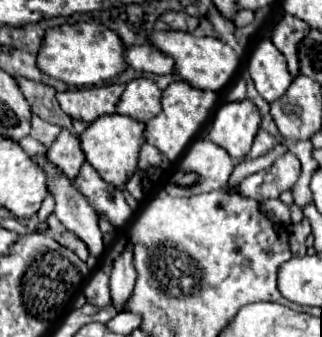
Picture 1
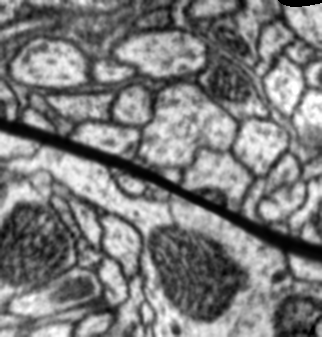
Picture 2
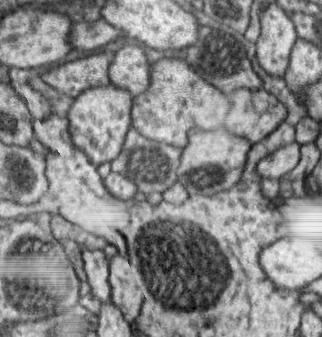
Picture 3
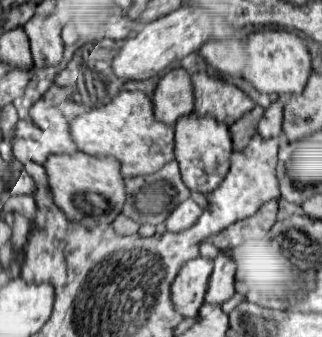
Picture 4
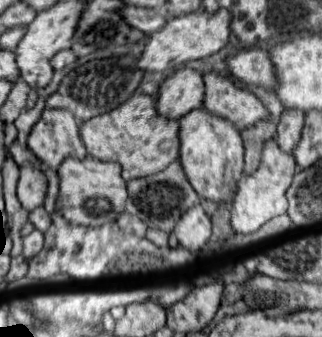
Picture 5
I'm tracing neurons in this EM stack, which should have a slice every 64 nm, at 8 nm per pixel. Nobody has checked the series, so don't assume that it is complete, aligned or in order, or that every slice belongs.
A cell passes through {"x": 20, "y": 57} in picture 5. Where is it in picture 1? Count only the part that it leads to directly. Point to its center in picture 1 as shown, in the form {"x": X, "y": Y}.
{"x": 270, "y": 73}

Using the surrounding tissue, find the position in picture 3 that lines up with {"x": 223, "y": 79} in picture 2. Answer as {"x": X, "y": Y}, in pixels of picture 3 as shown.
{"x": 216, "y": 56}

